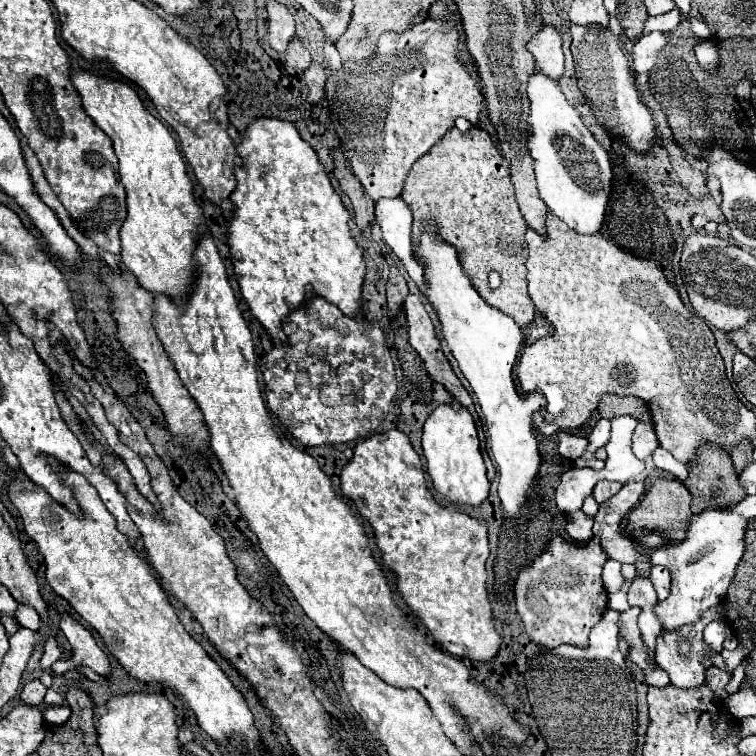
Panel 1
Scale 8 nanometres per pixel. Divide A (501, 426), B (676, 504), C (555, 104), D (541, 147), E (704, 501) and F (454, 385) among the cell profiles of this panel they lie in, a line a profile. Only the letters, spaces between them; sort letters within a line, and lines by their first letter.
A
B
C D
E
F

